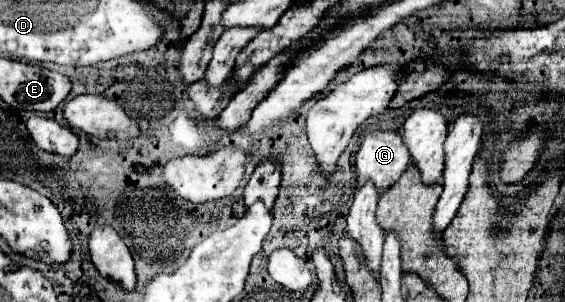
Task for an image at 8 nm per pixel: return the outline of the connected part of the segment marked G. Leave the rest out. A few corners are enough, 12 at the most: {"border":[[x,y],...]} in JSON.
{"border":[[370,131],[358,179],[384,191],[410,165],[398,131]]}

